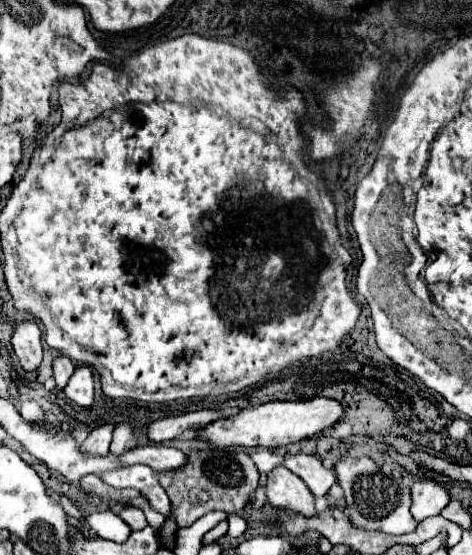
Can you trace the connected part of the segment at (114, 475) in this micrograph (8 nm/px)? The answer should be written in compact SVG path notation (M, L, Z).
M131 465L131 467L121 467L115 471L107 471L103 473L103 483L107 483L109 487L123 487L123 485L133 485L133 489L141 491L143 495L147 495L151 507L161 513L161 515L169 515L169 497L165 495L163 487L159 485L155 471L147 465Z

